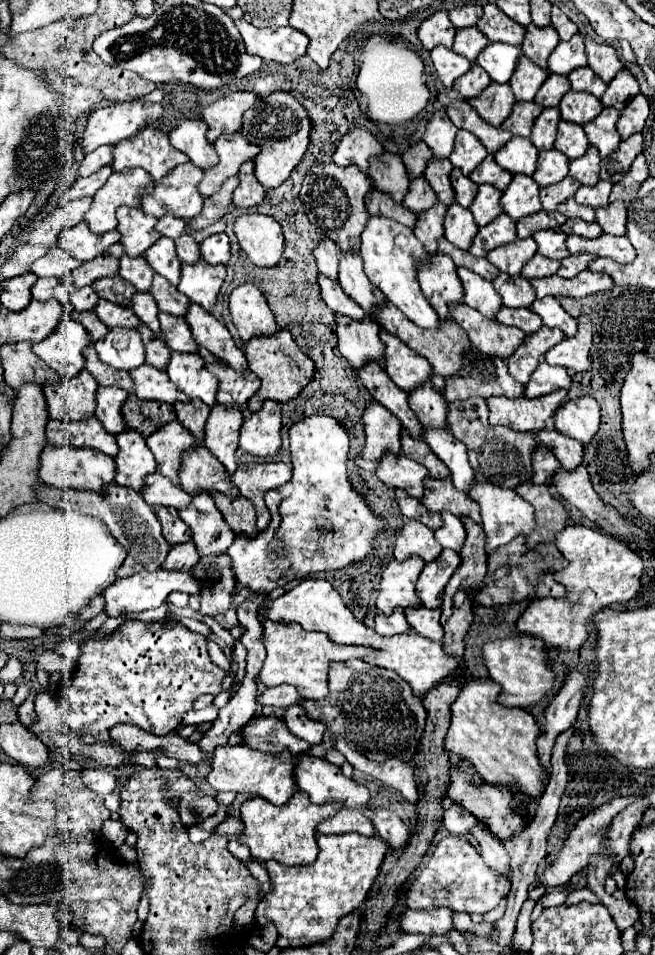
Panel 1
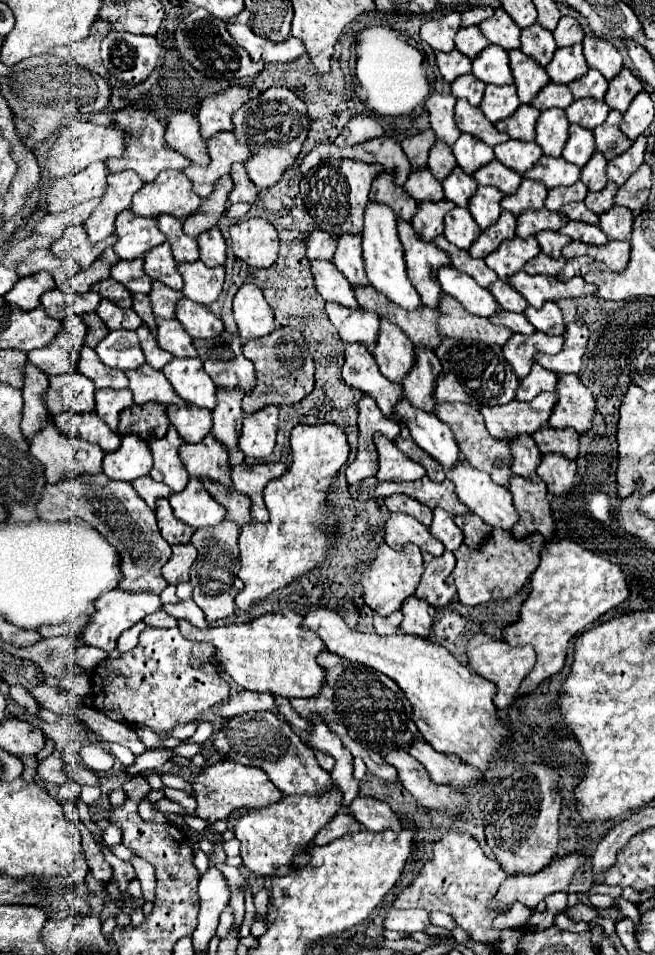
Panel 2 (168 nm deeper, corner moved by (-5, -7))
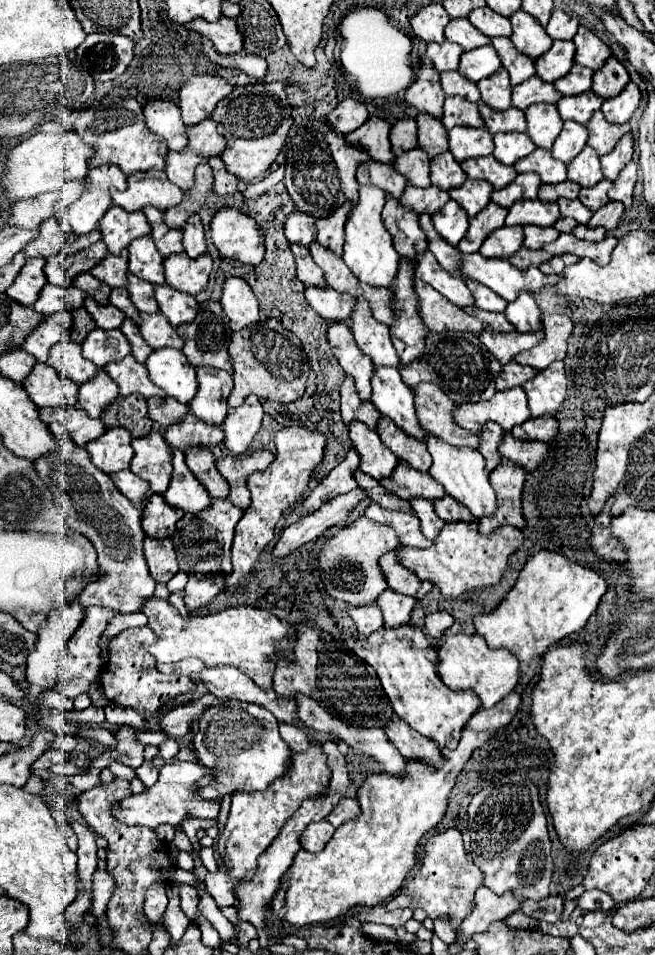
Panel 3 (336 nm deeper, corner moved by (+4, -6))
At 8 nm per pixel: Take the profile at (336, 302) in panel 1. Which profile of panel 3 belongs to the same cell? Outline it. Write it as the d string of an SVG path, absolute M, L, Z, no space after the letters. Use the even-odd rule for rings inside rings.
M290 245L294 257L296 257L296 267L298 267L298 279L306 285L306 287L328 287L324 273L320 271L320 267L314 263L310 251L306 247L300 245Z

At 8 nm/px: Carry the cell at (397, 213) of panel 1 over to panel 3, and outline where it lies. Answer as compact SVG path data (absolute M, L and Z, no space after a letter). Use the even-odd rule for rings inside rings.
M368 161L368 163L362 163L358 167L358 173L356 173L356 179L360 185L376 185L380 187L382 191L390 193L394 199L400 199L402 193L404 193L404 187L406 187L406 179L394 171L392 165L386 165L386 163L376 163L376 161Z

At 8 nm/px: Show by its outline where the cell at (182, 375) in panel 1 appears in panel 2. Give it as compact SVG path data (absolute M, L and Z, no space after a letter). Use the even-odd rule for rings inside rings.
M171 358L161 372L185 402L207 410L215 406L215 384L209 374L203 372L199 358Z

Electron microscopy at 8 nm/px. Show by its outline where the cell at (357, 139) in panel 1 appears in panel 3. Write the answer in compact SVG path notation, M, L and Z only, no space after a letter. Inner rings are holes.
M344 99L330 115L328 115L328 125L334 133L338 135L348 135L360 125L368 121L368 111L362 103L354 99Z

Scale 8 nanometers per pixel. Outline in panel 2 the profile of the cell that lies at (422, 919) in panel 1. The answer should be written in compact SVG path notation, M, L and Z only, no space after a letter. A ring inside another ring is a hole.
M389 908L389 912L383 918L383 926L387 930L397 930L397 932L417 932L429 926L429 912L427 910L397 910Z

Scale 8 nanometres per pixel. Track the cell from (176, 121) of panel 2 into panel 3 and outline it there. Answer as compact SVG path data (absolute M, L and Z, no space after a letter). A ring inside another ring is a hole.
M152 101L144 107L144 117L146 117L146 127L152 133L164 137L172 151L186 149L186 145L188 145L186 125L184 125L180 111L174 103Z

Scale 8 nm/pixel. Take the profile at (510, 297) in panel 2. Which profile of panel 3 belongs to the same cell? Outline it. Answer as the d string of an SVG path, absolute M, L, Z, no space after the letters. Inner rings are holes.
M468 281L466 285L468 285L468 289L472 291L472 295L476 299L476 307L480 307L484 311L504 311L508 307L508 301L502 299L492 289L488 289L486 285L476 283L476 281Z

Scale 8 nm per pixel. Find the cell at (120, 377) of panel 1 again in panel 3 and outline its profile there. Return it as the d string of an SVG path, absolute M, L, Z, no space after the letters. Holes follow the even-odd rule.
M68 335L60 343L56 343L56 347L52 347L48 365L52 365L60 375L70 377L78 385L94 379L100 371L100 367L82 357L82 347L78 343L72 343Z

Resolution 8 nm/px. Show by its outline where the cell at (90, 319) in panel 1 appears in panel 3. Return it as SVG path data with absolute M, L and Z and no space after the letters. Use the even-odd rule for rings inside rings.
M76 309L76 311L72 311L72 315L74 315L74 327L72 327L70 339L74 343L82 343L86 339L86 335L96 327L96 323L92 321L92 317L88 315L86 309Z

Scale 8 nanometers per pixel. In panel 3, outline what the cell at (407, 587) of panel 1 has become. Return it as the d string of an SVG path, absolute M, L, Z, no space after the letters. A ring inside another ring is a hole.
M360 517L334 537L330 537L318 555L316 567L322 569L322 581L328 589L328 595L340 599L348 605L376 605L376 599L388 589L386 577L380 567L380 557L388 551L394 551L400 545L396 533L388 525L372 523L368 517ZM388 543L392 547L388 547Z

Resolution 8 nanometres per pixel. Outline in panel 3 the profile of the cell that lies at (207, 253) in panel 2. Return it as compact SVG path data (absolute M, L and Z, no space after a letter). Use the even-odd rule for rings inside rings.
M192 215L192 219L188 219L188 223L184 225L184 251L196 259L200 255L204 255L206 249L206 239L204 239L204 227L198 215Z

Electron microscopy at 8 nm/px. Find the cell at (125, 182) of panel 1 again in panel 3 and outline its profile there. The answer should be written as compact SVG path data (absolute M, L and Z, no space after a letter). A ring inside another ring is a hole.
M102 165L90 169L88 187L72 207L58 207L58 219L66 221L76 235L88 235L98 227L102 215L112 207L110 187L126 189L126 175L116 165Z

